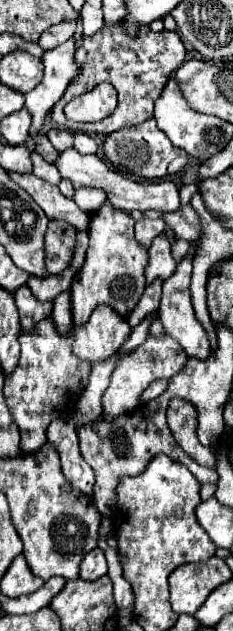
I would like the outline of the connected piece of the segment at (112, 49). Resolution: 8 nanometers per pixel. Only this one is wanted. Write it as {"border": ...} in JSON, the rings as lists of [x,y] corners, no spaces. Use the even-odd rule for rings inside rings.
{"border":[[[116,23],[112,27],[102,27],[92,37],[84,37],[82,45],[78,47],[76,61],[80,65],[80,73],[70,83],[64,97],[54,105],[54,109],[50,113],[52,121],[56,121],[58,127],[62,127],[62,129],[70,129],[74,133],[82,131],[86,135],[110,135],[110,133],[124,129],[124,127],[136,127],[152,117],[154,101],[162,95],[162,89],[166,87],[174,69],[178,69],[184,63],[184,57],[186,57],[186,49],[184,49],[184,43],[176,31],[162,29],[160,33],[154,33],[154,31],[150,31],[150,27],[142,27],[138,37],[130,37],[124,31],[122,23]],[[102,81],[112,83],[118,91],[116,111],[98,123],[72,123],[72,121],[68,121],[64,117],[66,103],[70,103],[70,99],[74,99],[78,95],[92,91],[92,87],[96,87]]]}

